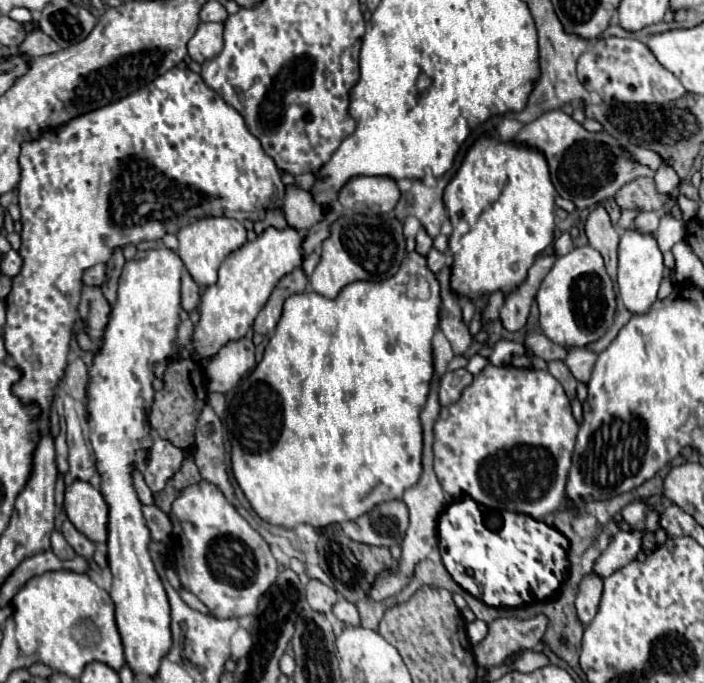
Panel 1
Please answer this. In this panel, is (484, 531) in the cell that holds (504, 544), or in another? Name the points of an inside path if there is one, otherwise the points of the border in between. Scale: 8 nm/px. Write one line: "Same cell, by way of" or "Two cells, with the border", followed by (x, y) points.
Same cell, by way of (493, 542)

